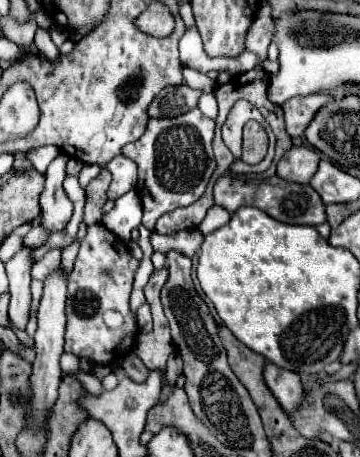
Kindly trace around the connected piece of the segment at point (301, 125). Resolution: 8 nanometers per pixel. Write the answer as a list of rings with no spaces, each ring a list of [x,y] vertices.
[[[315,94],[309,98],[291,98],[289,102],[283,104],[283,112],[285,112],[285,128],[287,134],[291,138],[303,136],[305,128],[309,126],[309,122],[315,118],[315,114],[331,104],[335,98],[329,94]]]

